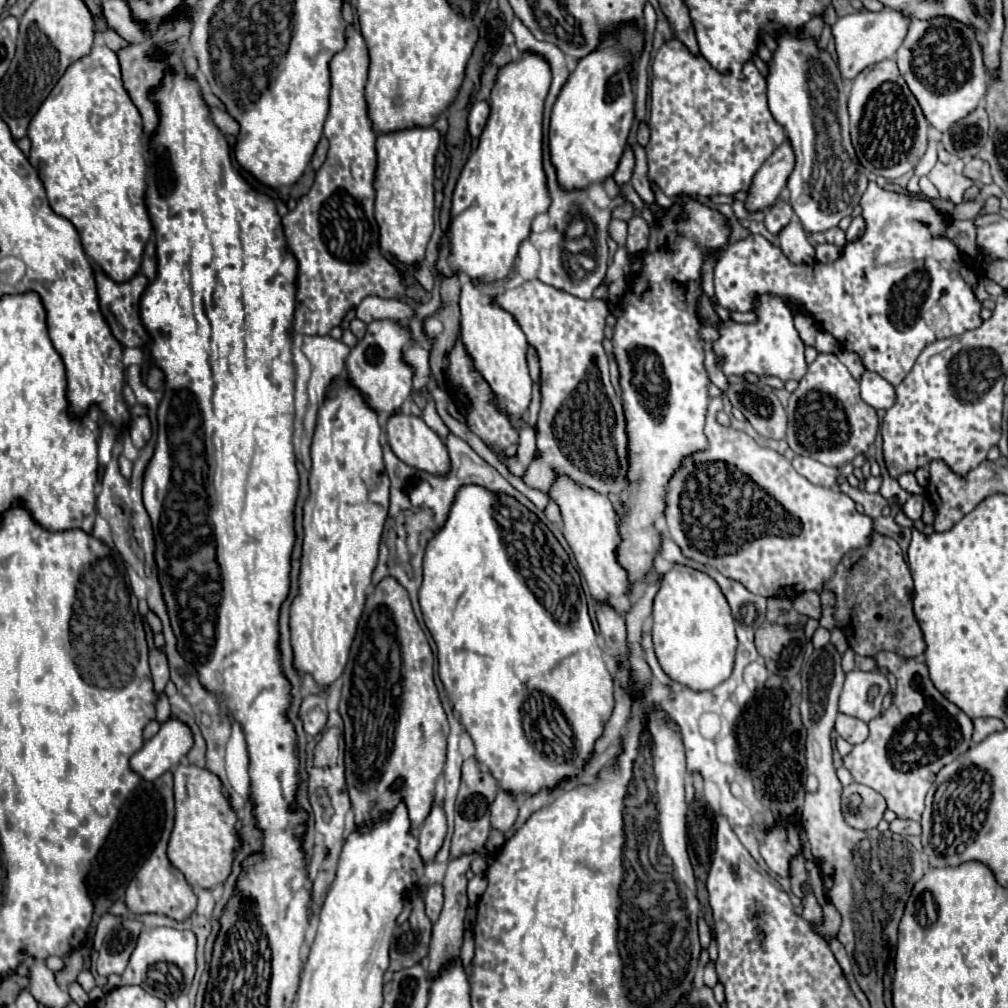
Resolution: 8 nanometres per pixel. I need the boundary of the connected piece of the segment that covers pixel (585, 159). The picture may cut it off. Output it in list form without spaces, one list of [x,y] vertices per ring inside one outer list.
[[[624,25],[614,35],[606,35],[594,53],[580,59],[568,83],[562,87],[552,107],[548,139],[558,183],[566,191],[588,189],[616,173],[634,125],[634,85],[630,73],[642,47],[644,31],[634,25]]]

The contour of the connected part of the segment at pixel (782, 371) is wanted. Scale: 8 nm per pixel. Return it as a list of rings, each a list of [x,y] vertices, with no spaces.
[[[758,295],[758,307],[754,307],[754,313],[758,317],[756,323],[736,323],[732,319],[718,323],[716,329],[718,329],[720,337],[712,343],[712,351],[714,351],[716,359],[722,361],[722,371],[726,375],[744,375],[750,371],[754,375],[774,375],[782,381],[788,381],[788,379],[800,381],[808,371],[808,363],[804,359],[804,343],[794,327],[792,309],[778,295]]]

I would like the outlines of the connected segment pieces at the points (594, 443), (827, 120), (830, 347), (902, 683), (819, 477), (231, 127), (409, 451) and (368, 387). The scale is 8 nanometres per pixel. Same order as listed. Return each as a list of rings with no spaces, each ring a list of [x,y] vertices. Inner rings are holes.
[[[538,279],[524,281],[518,287],[498,287],[496,291],[486,291],[486,293],[494,295],[492,303],[496,307],[502,307],[504,311],[510,311],[510,315],[514,315],[514,321],[522,327],[528,343],[538,351],[540,357],[542,409],[536,425],[538,457],[530,463],[528,473],[524,475],[524,483],[532,489],[550,495],[550,487],[554,479],[558,479],[558,475],[566,475],[568,479],[574,479],[574,483],[582,483],[582,487],[590,487],[600,495],[626,493],[630,487],[630,481],[626,479],[626,471],[630,467],[626,417],[624,417],[622,401],[610,383],[608,355],[602,347],[602,341],[606,339],[604,329],[608,317],[608,301],[606,299],[584,301],[564,291],[558,291]],[[580,381],[582,381],[582,397],[580,395],[576,397],[576,389],[580,387]]]
[[[782,35],[778,37],[778,49],[774,53],[774,59],[770,63],[770,75],[768,75],[768,105],[774,119],[784,127],[786,137],[790,139],[790,145],[794,147],[794,171],[788,179],[788,191],[790,191],[790,205],[794,213],[798,215],[804,231],[810,233],[824,233],[838,225],[838,221],[852,213],[852,209],[858,205],[868,179],[864,179],[864,169],[858,163],[848,137],[848,111],[846,111],[846,87],[840,77],[838,65],[834,59],[816,47],[812,39],[800,41],[796,35]]]
[[[818,331],[818,337],[816,337],[816,349],[822,351],[822,353],[834,353],[838,341],[828,333],[828,331]]]
[[[880,651],[874,655],[874,661],[878,667],[894,673],[894,701],[880,717],[870,721],[868,739],[854,745],[854,749],[842,757],[842,761],[852,773],[854,781],[878,791],[886,799],[888,809],[900,819],[920,821],[924,811],[924,795],[934,783],[936,773],[970,747],[972,721],[964,711],[936,691],[922,661],[906,659],[892,651]]]
[[[794,457],[792,467],[800,475],[804,475],[812,485],[820,485],[820,487],[834,487],[836,485],[836,477],[838,477],[836,467],[822,465],[810,457]]]
[[[210,106],[210,116],[222,133],[234,136],[238,134],[238,123],[225,110]]]
[[[404,413],[394,415],[388,421],[386,433],[388,433],[388,443],[390,443],[392,451],[406,465],[418,467],[418,469],[432,473],[432,475],[446,475],[446,471],[450,471],[450,455],[446,455],[446,445],[420,417],[404,415]]]
[[[372,321],[366,329],[366,337],[358,341],[346,359],[346,375],[350,375],[350,383],[366,395],[366,403],[370,403],[376,413],[394,413],[394,409],[400,409],[412,393],[412,369],[400,361],[402,349],[408,343],[410,333],[398,321]]]

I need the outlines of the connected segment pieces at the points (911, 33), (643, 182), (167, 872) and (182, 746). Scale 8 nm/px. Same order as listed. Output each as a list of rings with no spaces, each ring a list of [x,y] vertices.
[[[936,17],[930,21],[912,19],[906,39],[896,53],[896,63],[912,95],[920,103],[924,117],[942,133],[974,111],[988,87],[982,51],[974,39],[972,27],[948,17]]]
[[[634,143],[634,153],[636,153],[636,169],[632,175],[632,187],[642,197],[642,201],[650,205],[656,201],[656,195],[646,177],[646,151],[638,143]]]
[[[156,847],[156,851],[148,857],[148,861],[130,881],[126,889],[126,905],[132,913],[158,913],[174,921],[186,921],[196,909],[196,895],[186,883],[184,875],[168,861],[164,847]]]
[[[168,717],[168,721],[160,725],[160,731],[132,755],[130,767],[146,781],[156,781],[162,773],[180,765],[192,747],[192,729],[184,721]]]

